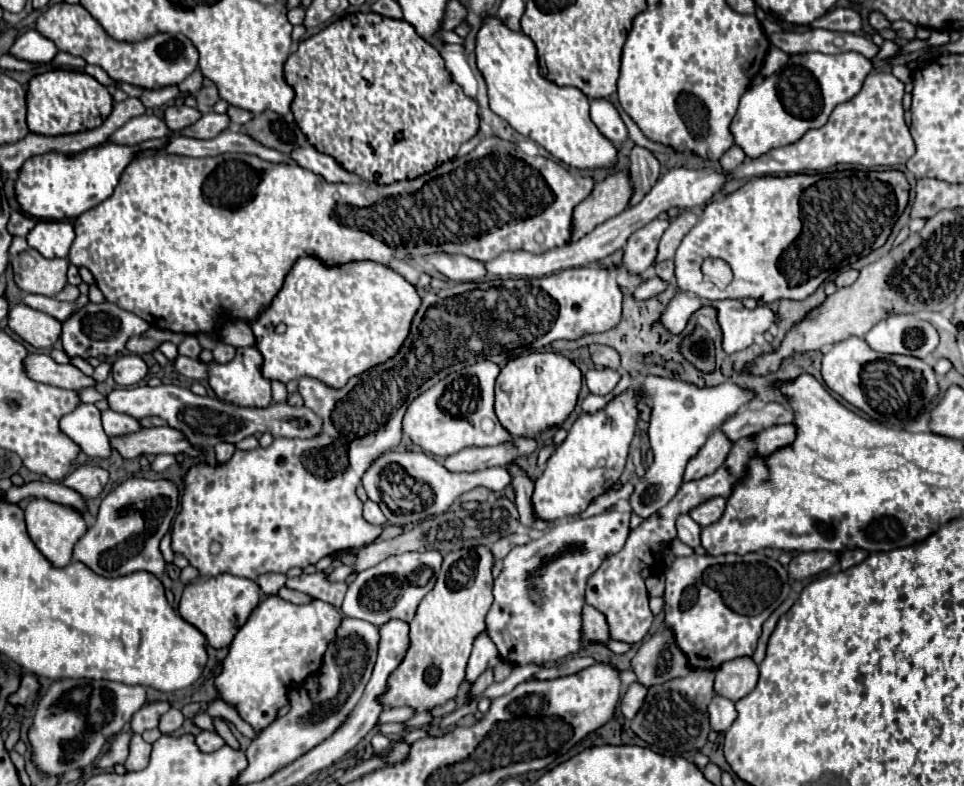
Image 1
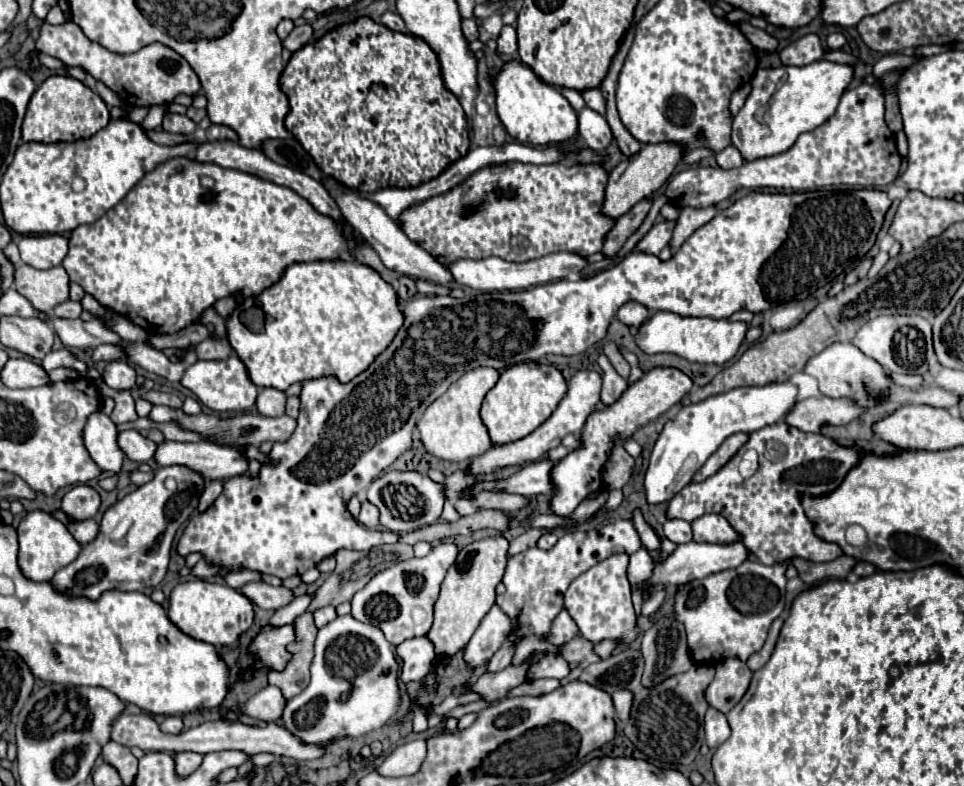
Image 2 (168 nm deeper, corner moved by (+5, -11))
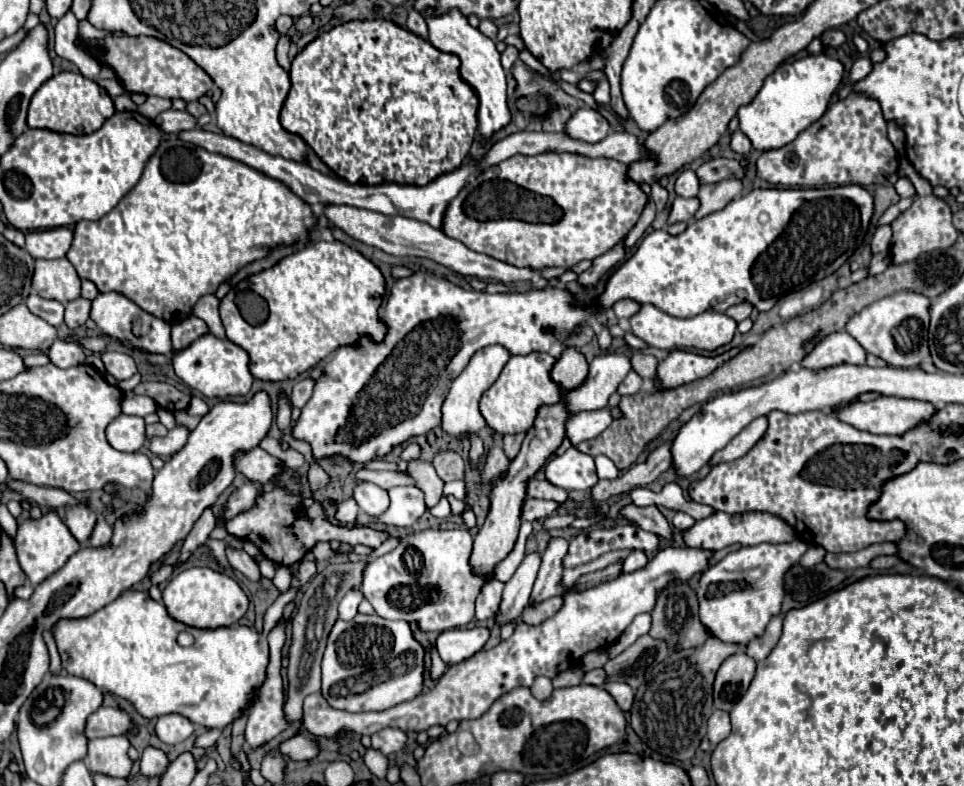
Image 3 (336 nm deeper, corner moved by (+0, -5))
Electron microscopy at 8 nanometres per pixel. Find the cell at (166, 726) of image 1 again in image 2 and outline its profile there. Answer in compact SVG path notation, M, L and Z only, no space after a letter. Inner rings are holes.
M166 716L166 720L160 724L160 728L166 734L180 734L182 732L182 718L180 716Z

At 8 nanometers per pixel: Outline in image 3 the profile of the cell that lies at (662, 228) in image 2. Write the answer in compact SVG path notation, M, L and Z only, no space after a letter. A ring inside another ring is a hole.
M677 196L675 202L673 202L673 208L671 208L671 212L669 212L667 224L691 220L691 218L695 216L697 208L699 208L699 200L697 200L697 198L683 198L683 196Z

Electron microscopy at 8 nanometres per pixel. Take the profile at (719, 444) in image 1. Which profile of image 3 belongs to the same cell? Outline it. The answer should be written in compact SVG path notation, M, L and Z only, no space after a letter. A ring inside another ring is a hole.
M759 416L755 418L751 424L747 424L723 450L715 452L711 458L711 464L719 464L719 462L731 462L737 460L741 456L745 456L765 434L767 430L767 416Z

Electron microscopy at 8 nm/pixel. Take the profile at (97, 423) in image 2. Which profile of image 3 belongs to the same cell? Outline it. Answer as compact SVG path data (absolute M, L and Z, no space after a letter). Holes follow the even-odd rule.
M121 414L107 428L109 444L121 452L135 452L145 444L145 422L139 416Z

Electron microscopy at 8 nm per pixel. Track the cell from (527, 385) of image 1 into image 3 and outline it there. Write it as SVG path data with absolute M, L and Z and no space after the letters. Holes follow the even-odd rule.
M531 352L527 356L511 356L499 378L487 388L481 396L479 408L487 426L499 434L517 434L527 432L533 426L537 408L541 404L553 404L557 400L557 384L549 380L549 368L553 366L553 356L545 352Z

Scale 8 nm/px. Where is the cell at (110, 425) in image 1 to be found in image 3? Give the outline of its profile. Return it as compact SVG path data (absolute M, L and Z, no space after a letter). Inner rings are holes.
M175 426L173 430L169 430L169 434L165 438L153 438L149 448L153 454L169 458L169 456L177 454L187 444L187 438L189 438L189 428L187 426Z

